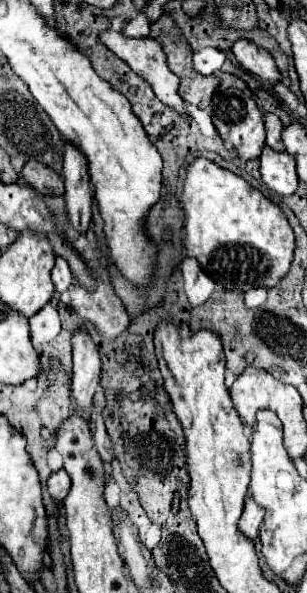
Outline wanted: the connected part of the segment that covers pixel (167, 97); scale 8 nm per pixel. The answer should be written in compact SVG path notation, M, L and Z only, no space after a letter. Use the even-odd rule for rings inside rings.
M107 28L99 34L99 40L113 52L117 54L123 62L127 62L141 78L145 78L153 92L157 94L157 98L161 98L161 102L165 102L167 106L175 108L177 112L183 112L183 100L181 96L177 94L177 86L179 86L179 78L167 68L167 62L165 62L165 52L161 50L159 42L155 42L153 38L129 38L125 36L123 32L117 32L113 28Z

